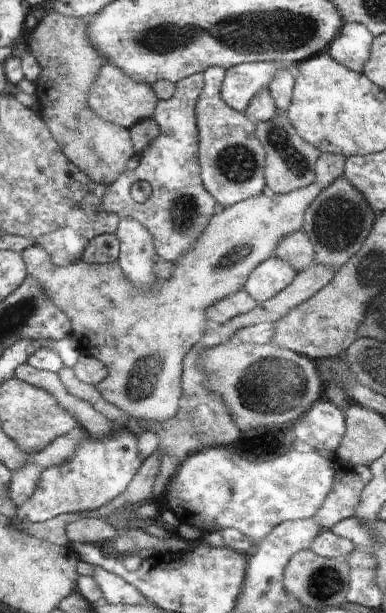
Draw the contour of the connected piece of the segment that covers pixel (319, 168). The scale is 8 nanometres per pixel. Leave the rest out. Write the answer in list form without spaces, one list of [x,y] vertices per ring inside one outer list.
[[[320,153],[319,159],[315,162],[315,181],[311,185],[285,195],[266,191],[260,196],[218,209],[216,214],[210,217],[203,233],[197,236],[191,249],[188,252],[182,251],[173,262],[171,276],[157,284],[155,293],[137,291],[125,279],[117,262],[92,264],[80,258],[75,263],[58,266],[51,264],[49,254],[40,246],[32,245],[21,251],[28,275],[41,282],[41,287],[55,302],[58,310],[68,317],[75,349],[91,354],[108,369],[108,376],[95,386],[102,396],[134,419],[147,420],[150,423],[163,423],[171,419],[177,413],[182,394],[181,374],[184,357],[192,355],[191,348],[202,340],[209,329],[207,310],[211,305],[243,290],[254,268],[274,256],[277,242],[281,241],[284,235],[302,228],[308,205],[329,184],[343,176],[345,159],[344,155]]]

